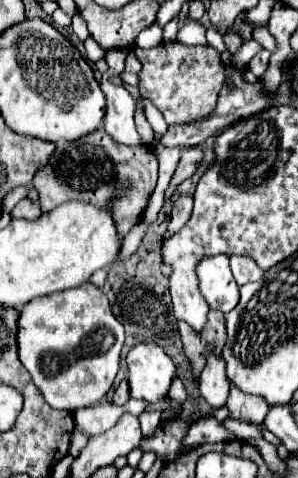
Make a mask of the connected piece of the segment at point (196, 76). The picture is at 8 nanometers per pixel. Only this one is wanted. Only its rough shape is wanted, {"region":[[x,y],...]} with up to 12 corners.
{"region":[[163,41],[135,49],[139,93],[167,123],[209,117],[219,51]]}

